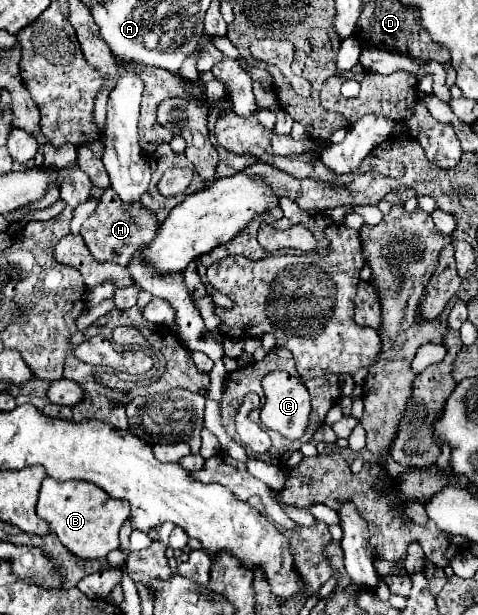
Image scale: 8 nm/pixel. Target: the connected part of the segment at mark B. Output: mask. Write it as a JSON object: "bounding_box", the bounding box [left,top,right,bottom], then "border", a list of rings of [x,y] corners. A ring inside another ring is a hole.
{"bounding_box":[37,478,129,560],"border":[[[45,478],[39,492],[37,514],[49,522],[51,530],[59,536],[61,544],[69,552],[79,558],[93,560],[105,558],[111,550],[119,548],[119,528],[129,518],[129,506],[127,502],[119,502],[107,496],[107,492],[91,482],[57,482],[53,478]]]}

